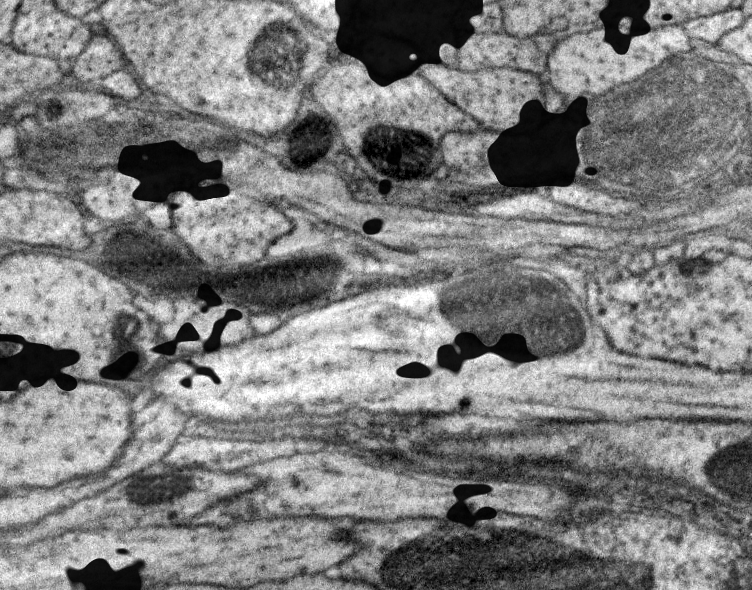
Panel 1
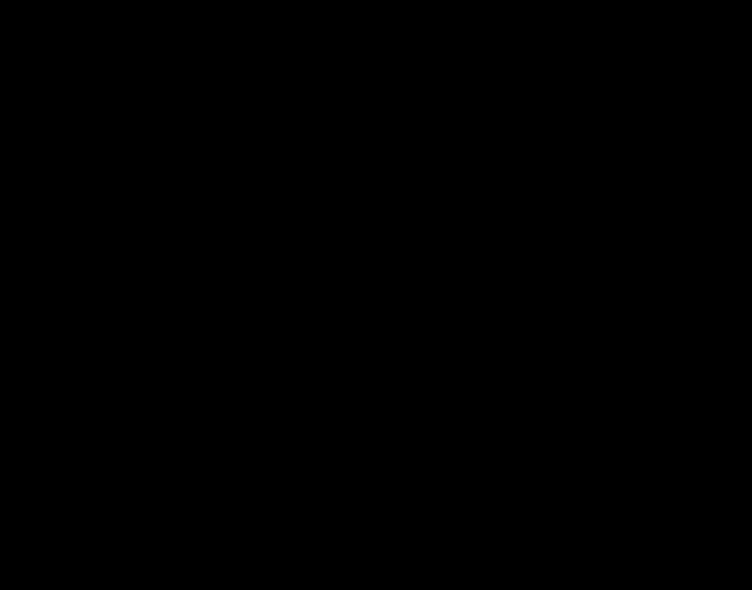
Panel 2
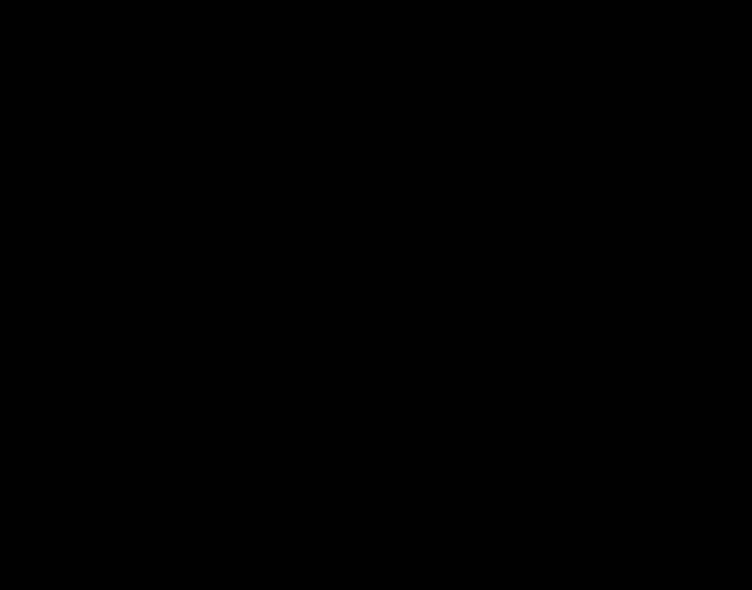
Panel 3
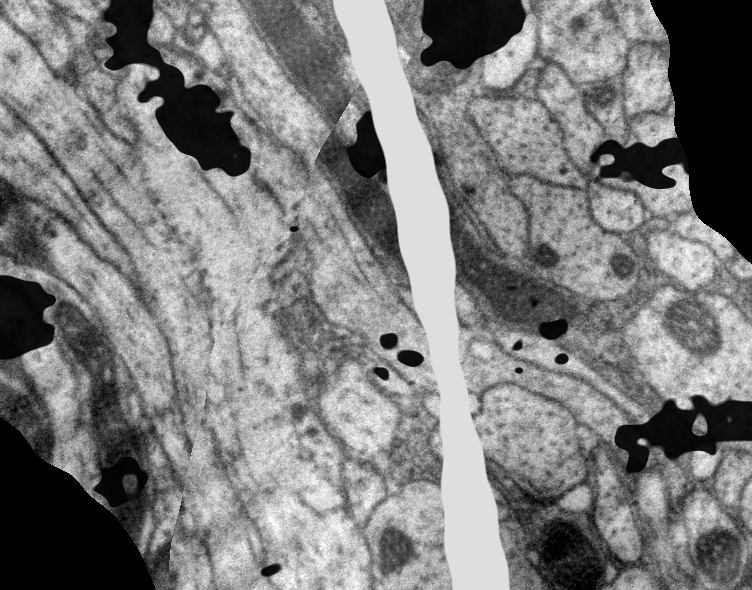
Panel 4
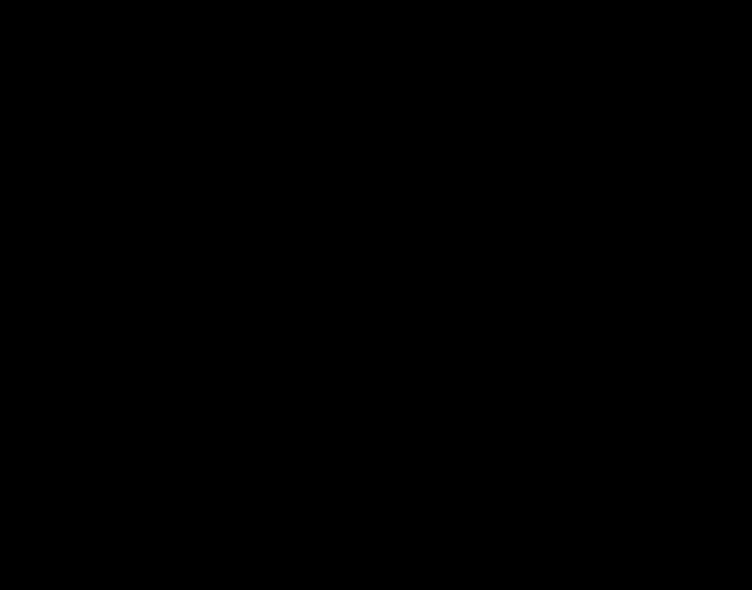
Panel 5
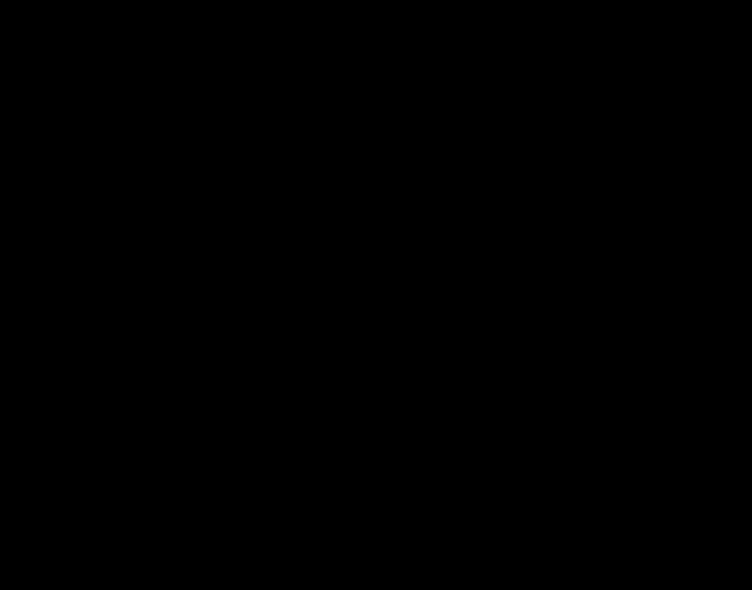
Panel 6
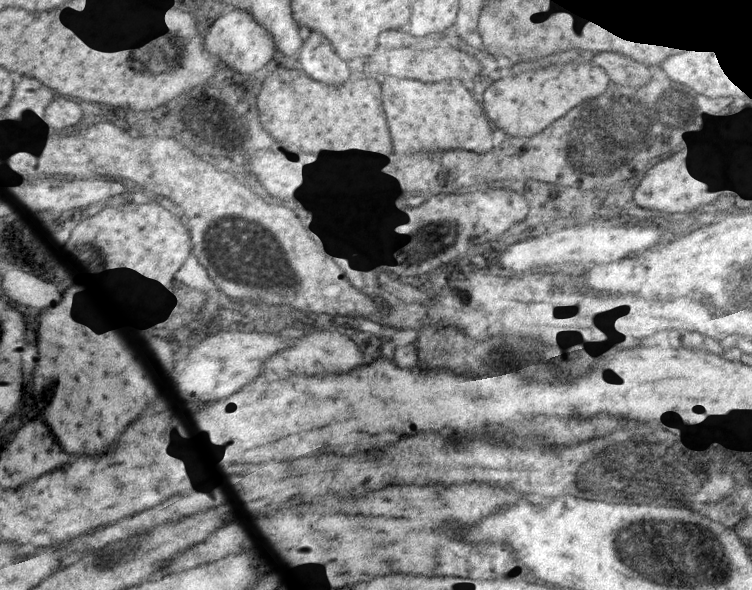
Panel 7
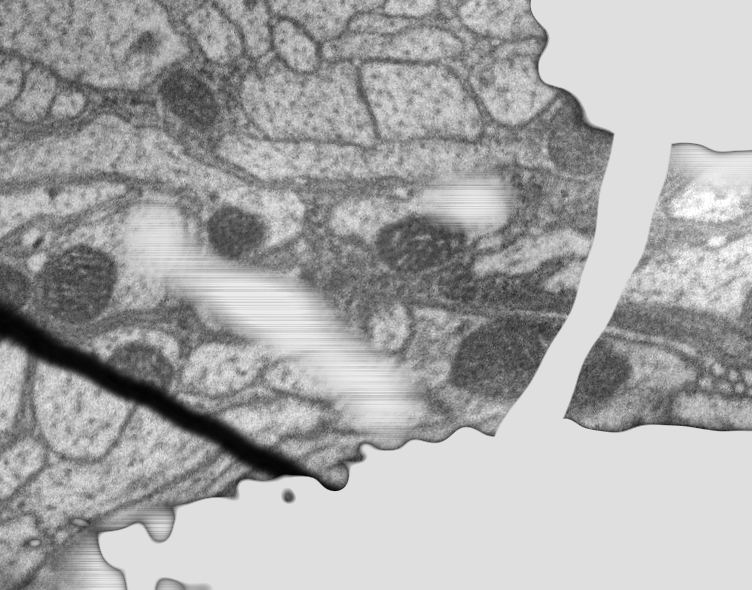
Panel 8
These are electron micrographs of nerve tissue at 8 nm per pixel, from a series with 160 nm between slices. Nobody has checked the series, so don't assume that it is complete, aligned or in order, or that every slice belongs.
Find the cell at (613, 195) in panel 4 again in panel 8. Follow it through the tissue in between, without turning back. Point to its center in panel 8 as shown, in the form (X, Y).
(300, 51)

